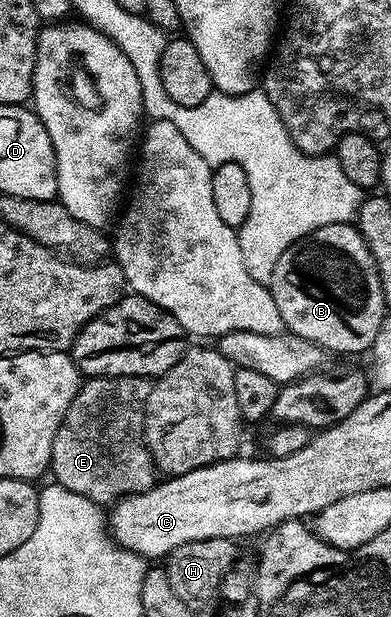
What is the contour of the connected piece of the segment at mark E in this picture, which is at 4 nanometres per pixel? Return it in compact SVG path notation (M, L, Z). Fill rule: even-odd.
M90 377L71 399L67 415L51 447L52 480L102 507L147 491L159 480L149 444L145 442L145 412L153 381L147 377Z

